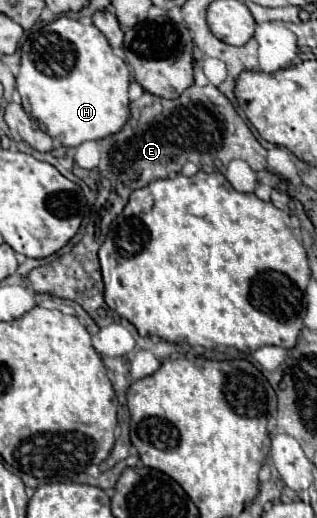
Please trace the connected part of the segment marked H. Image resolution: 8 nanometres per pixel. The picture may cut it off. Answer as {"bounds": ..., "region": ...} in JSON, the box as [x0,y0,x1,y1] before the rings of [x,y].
{"bounds":[17,18,129,146],"region":[[[57,18],[55,22],[43,24],[25,36],[21,46],[17,92],[29,102],[31,116],[41,122],[53,140],[59,140],[63,146],[79,146],[87,140],[101,140],[113,132],[119,132],[129,120],[129,78],[129,66],[113,54],[113,48],[93,24],[85,26],[71,18]]]}

